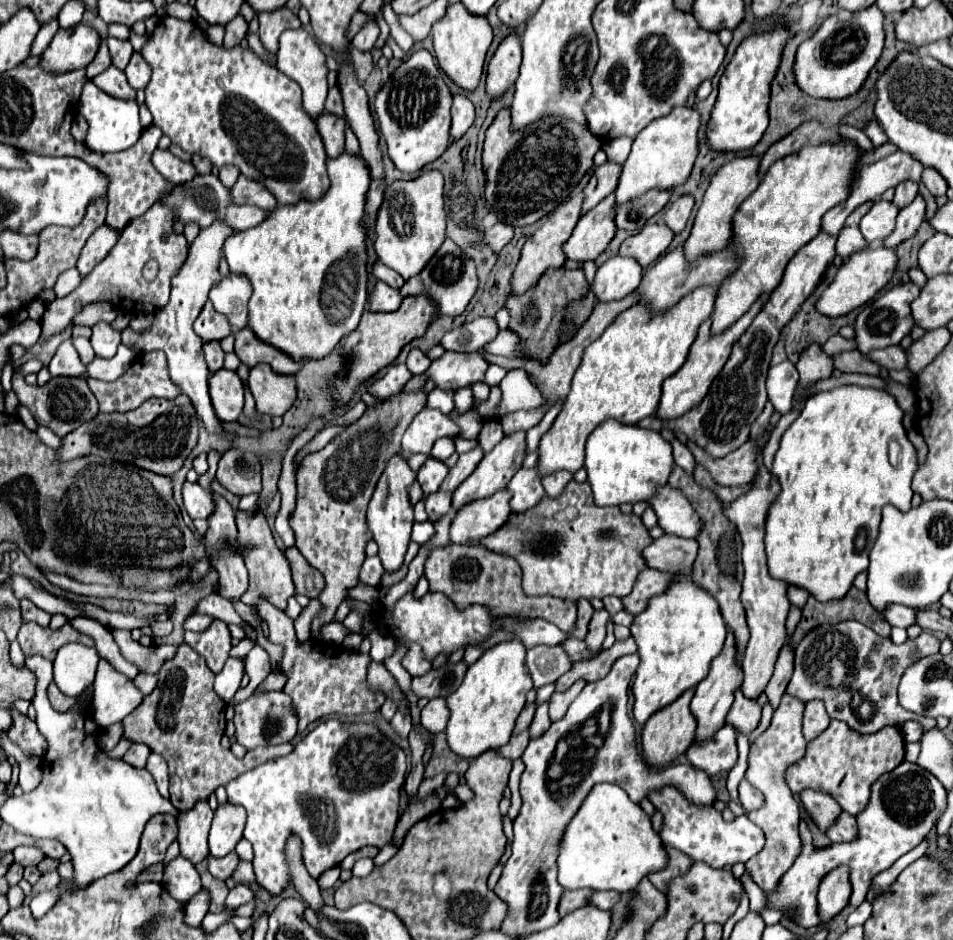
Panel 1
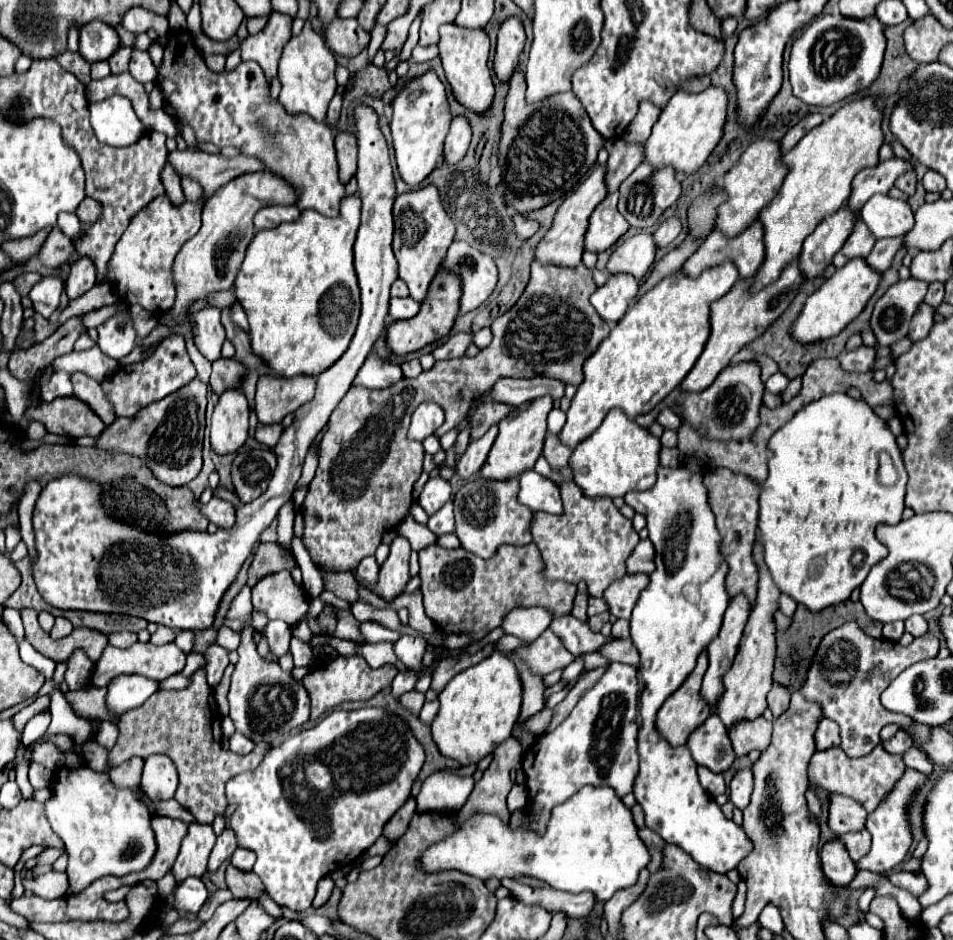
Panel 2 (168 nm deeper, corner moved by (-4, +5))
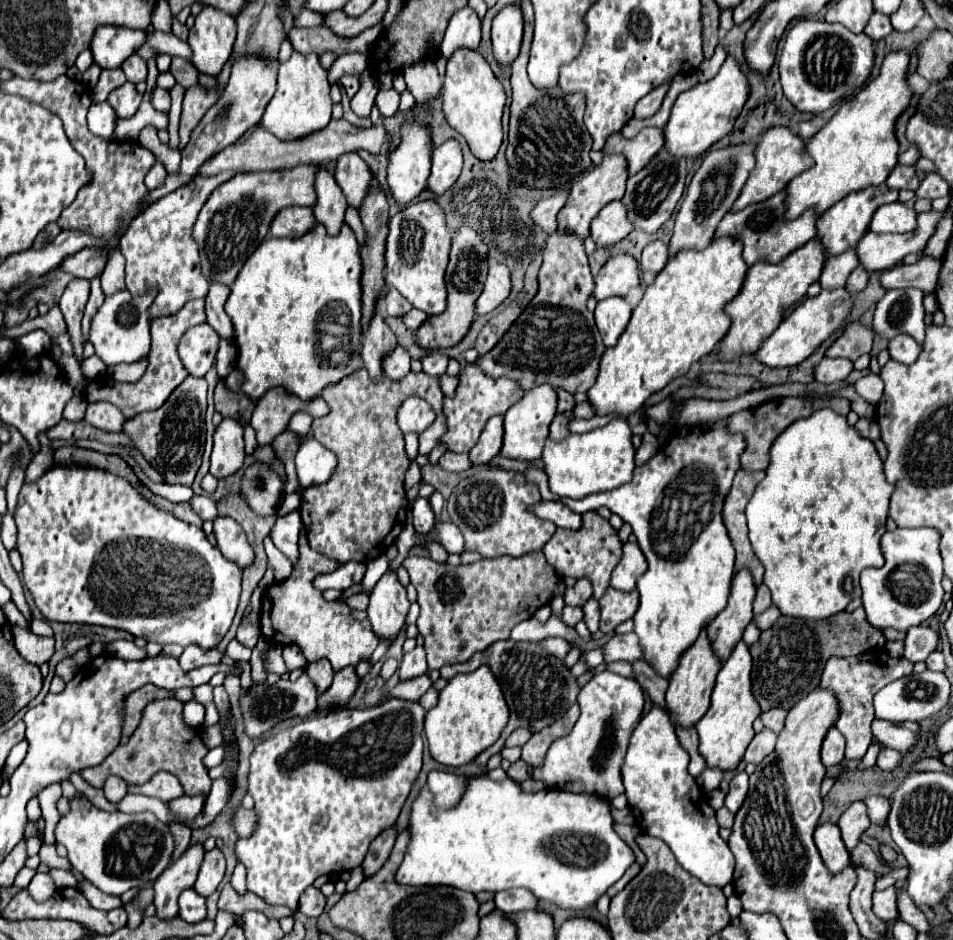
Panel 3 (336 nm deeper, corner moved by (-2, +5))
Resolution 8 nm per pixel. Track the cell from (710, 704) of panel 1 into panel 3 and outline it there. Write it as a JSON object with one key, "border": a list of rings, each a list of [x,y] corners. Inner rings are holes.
{"border":[[[739,571],[731,585],[731,595],[727,607],[707,625],[707,635],[711,647],[721,663],[727,661],[727,655],[735,649],[741,641],[745,627],[753,619],[753,599],[755,599],[755,585],[749,571]]]}

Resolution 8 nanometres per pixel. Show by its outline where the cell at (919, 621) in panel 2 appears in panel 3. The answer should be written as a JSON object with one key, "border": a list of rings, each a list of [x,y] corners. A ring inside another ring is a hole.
{"border":[[[917,625],[907,629],[905,637],[905,659],[917,663],[925,661],[927,655],[937,647],[937,633],[927,625]]]}

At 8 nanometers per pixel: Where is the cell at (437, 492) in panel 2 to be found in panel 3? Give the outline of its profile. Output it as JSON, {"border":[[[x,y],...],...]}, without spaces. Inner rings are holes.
{"border":[[[417,497],[413,505],[413,527],[419,533],[429,533],[435,523],[435,511],[427,497]]]}

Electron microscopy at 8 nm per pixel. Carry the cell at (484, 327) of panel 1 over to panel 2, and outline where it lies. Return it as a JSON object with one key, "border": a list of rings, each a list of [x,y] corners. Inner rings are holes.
{"border":[[[457,333],[457,335],[449,337],[443,345],[439,345],[433,351],[433,357],[437,361],[453,359],[453,357],[463,357],[465,355],[465,349],[469,347],[469,343],[473,343],[473,335],[471,333]]]}

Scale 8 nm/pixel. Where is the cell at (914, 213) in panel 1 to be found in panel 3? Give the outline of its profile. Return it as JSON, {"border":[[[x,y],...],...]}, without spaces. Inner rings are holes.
{"border":[[[855,269],[851,275],[849,275],[849,279],[847,279],[847,289],[849,289],[849,293],[851,295],[855,295],[855,293],[859,293],[859,291],[863,291],[865,287],[867,287],[867,283],[869,283],[869,271],[863,271],[863,269]]]}

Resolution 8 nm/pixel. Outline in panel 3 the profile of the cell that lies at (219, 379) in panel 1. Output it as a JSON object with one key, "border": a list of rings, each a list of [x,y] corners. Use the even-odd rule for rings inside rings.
{"border":[[[223,419],[213,435],[213,453],[209,473],[217,479],[227,477],[243,467],[245,443],[243,425],[237,419]]]}

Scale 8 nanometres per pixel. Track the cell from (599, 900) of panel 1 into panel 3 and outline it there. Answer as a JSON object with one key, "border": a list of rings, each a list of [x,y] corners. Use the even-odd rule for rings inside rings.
{"border":[[[523,887],[507,889],[495,895],[495,907],[501,909],[503,913],[515,913],[519,909],[529,911],[529,909],[537,909],[537,899],[535,895],[531,895],[531,891],[525,891]]]}

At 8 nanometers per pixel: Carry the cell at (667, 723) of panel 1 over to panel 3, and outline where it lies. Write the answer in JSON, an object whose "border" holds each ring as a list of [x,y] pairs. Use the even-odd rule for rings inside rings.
{"border":[[[701,631],[699,639],[681,655],[679,667],[673,671],[673,675],[669,679],[669,689],[665,693],[667,711],[669,711],[671,723],[675,727],[693,727],[707,713],[711,689],[715,685],[715,677],[717,677],[719,669],[721,669],[721,663],[713,655],[713,649],[709,645],[707,633]]]}

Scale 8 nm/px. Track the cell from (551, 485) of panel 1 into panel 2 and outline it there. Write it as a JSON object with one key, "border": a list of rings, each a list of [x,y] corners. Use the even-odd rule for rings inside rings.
{"border":[[[547,435],[547,437],[545,437],[543,457],[547,459],[547,463],[549,463],[555,471],[569,465],[569,455],[571,455],[571,449],[559,441],[559,435]]]}

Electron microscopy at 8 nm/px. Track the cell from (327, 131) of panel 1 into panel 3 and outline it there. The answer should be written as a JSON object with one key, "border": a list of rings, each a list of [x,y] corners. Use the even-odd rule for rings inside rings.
{"border":[[[355,151],[341,155],[335,163],[333,175],[339,187],[343,189],[349,205],[359,207],[367,193],[367,187],[371,185],[371,171],[367,163]]]}

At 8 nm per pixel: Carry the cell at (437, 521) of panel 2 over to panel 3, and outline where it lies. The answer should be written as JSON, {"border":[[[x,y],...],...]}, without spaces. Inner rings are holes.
{"border":[[[439,521],[435,523],[433,527],[433,533],[439,537],[441,545],[449,551],[449,553],[461,553],[465,549],[465,543],[463,543],[463,535],[459,531],[459,527],[455,527],[453,523],[445,523],[445,521]]]}

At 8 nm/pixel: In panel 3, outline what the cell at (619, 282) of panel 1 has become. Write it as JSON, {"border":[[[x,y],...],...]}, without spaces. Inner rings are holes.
{"border":[[[607,297],[595,307],[595,323],[607,347],[615,345],[631,317],[631,305],[623,297]]]}

